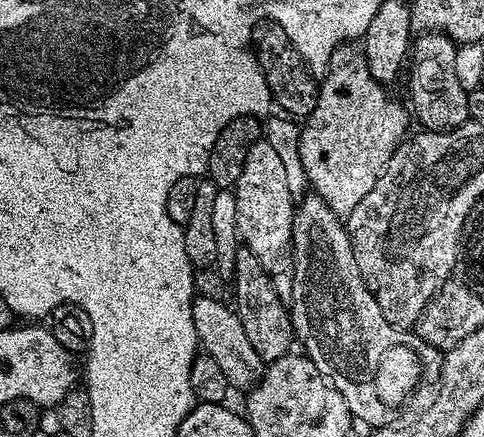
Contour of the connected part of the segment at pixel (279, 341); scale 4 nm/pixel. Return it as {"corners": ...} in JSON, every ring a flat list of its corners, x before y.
{"corners":[[241,247,237,254,236,277,234,288,236,288,236,304,234,303,234,311,238,319,242,322,242,326,246,326,246,335,250,337,250,343,254,345,254,350,258,350,261,361,271,362,289,355,294,348,294,333,292,330,292,313,289,305,280,301,280,292,276,289,274,281,268,277,269,270,266,264,254,258,254,254,249,248]]}

